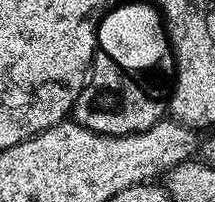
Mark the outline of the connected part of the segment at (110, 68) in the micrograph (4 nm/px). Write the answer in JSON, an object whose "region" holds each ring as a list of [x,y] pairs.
{"region":[[[96,53],[92,57],[90,77],[84,83],[78,100],[72,105],[71,121],[82,124],[82,128],[90,128],[90,132],[110,136],[140,134],[161,121],[159,104],[135,80],[129,71],[119,67],[109,56]]]}

